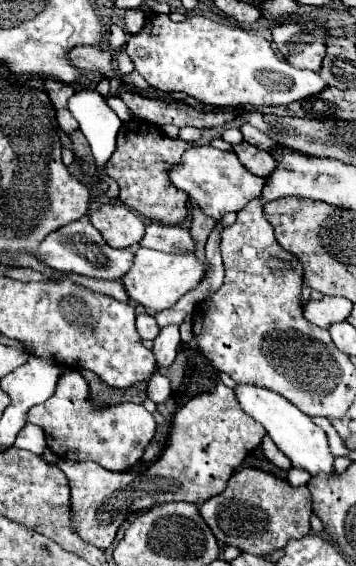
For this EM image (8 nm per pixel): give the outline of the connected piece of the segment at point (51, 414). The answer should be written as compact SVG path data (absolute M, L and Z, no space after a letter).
M71 370L57 382L55 394L29 410L27 420L43 428L47 446L63 460L95 460L105 470L123 472L139 462L145 446L157 432L155 418L143 408L143 404L117 404L109 408L95 408L89 400L89 386L85 378Z

